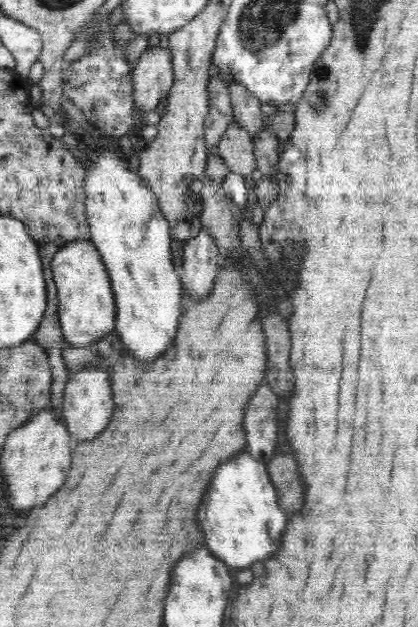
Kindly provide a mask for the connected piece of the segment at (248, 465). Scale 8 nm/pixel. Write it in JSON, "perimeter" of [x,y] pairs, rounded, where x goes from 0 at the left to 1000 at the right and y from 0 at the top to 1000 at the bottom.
{"perimeter":[[[562,724],[548,737],[519,746],[490,791],[538,791],[538,794],[486,794],[486,804],[476,807],[476,836],[488,852],[488,869],[543,904],[600,906],[605,896],[644,890],[653,877],[667,874],[667,861],[687,839],[687,826],[672,805],[665,804],[665,786],[641,758],[636,738],[610,734],[596,724]]]}

